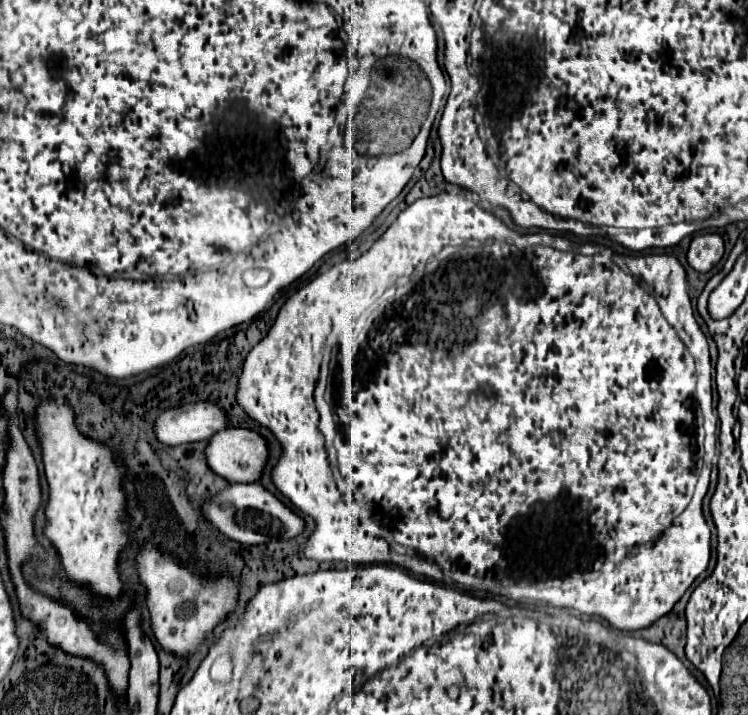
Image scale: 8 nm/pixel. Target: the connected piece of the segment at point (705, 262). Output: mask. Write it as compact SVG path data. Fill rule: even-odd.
M699 234L691 240L687 262L697 272L709 272L723 258L723 238L719 234Z

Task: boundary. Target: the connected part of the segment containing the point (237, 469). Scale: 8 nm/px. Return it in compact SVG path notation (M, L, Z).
M225 428L215 432L207 440L205 458L209 468L223 476L227 482L257 482L261 476L261 468L267 460L267 442L253 430L245 428Z

